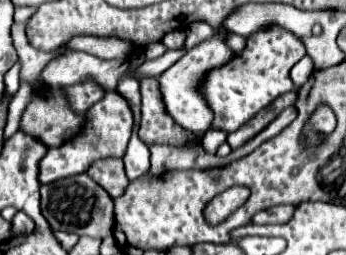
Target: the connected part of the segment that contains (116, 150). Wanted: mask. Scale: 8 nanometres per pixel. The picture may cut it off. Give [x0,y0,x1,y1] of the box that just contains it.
[39,91,133,185]

